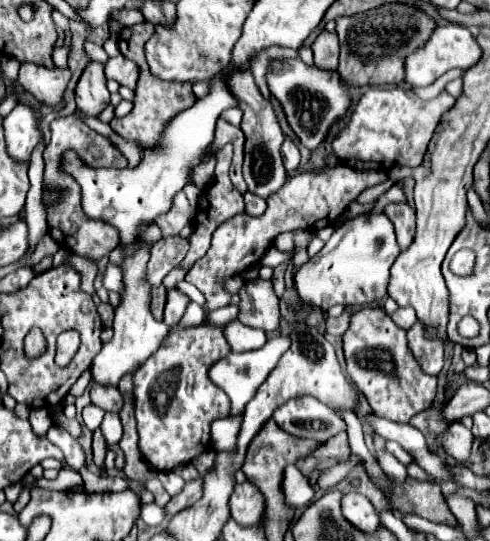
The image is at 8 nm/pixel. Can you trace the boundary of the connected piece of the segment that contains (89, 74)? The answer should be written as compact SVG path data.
M88 63L78 85L76 85L76 105L84 117L98 117L110 103L110 93L106 89L104 65Z

